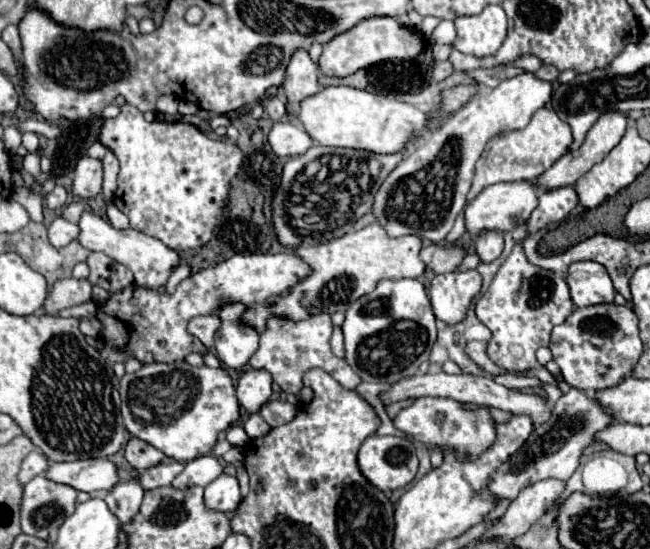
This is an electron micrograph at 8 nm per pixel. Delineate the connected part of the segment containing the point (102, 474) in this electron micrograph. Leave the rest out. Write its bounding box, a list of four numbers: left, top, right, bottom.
[49,458,119,492]

